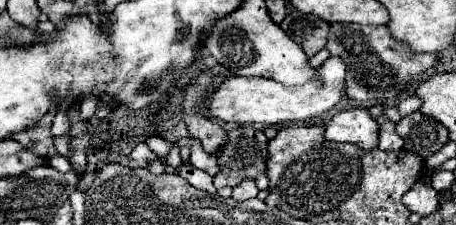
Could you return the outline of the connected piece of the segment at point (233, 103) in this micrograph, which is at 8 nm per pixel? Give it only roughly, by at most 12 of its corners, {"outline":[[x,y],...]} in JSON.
{"outline":[[344,63],[286,87],[228,77],[208,99],[224,123],[278,125],[330,111],[344,97]]}

